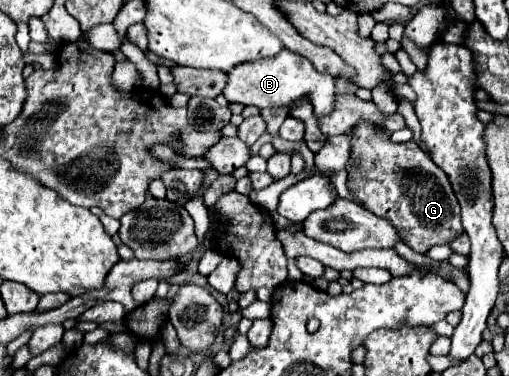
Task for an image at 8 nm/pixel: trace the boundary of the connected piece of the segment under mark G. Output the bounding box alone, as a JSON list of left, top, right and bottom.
[348,123,464,253]

